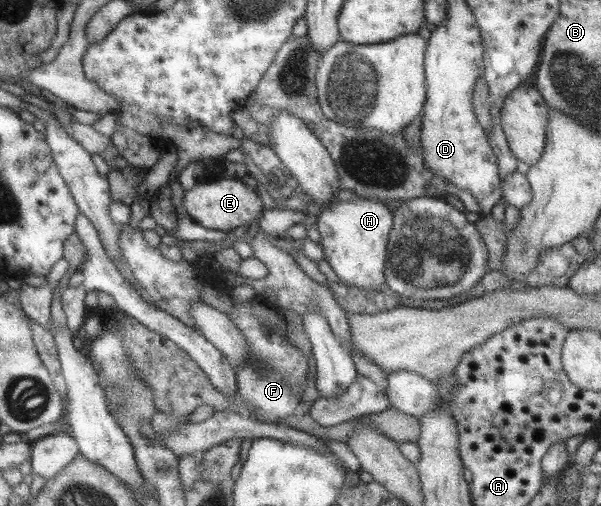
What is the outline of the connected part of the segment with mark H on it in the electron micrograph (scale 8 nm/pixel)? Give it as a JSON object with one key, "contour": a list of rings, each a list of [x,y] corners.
{"contour":[[[359,196],[323,208],[316,222],[326,260],[347,285],[381,292],[386,284],[386,263],[390,253],[387,245],[394,226],[394,215],[377,198]]]}

